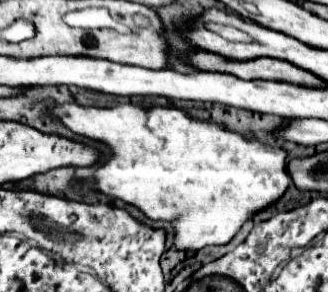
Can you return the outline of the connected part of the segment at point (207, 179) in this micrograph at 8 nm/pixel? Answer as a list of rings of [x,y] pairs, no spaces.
[[[119,102],[107,108],[61,104],[53,110],[53,116],[73,134],[109,146],[111,156],[99,166],[99,170],[93,172],[93,188],[113,200],[123,200],[125,204],[139,208],[149,220],[171,222],[175,232],[173,244],[183,252],[229,244],[247,220],[275,204],[291,184],[291,176],[287,172],[287,152],[281,146],[269,146],[255,138],[245,138],[219,122],[191,118],[191,114],[183,108],[143,108],[131,102]]]

